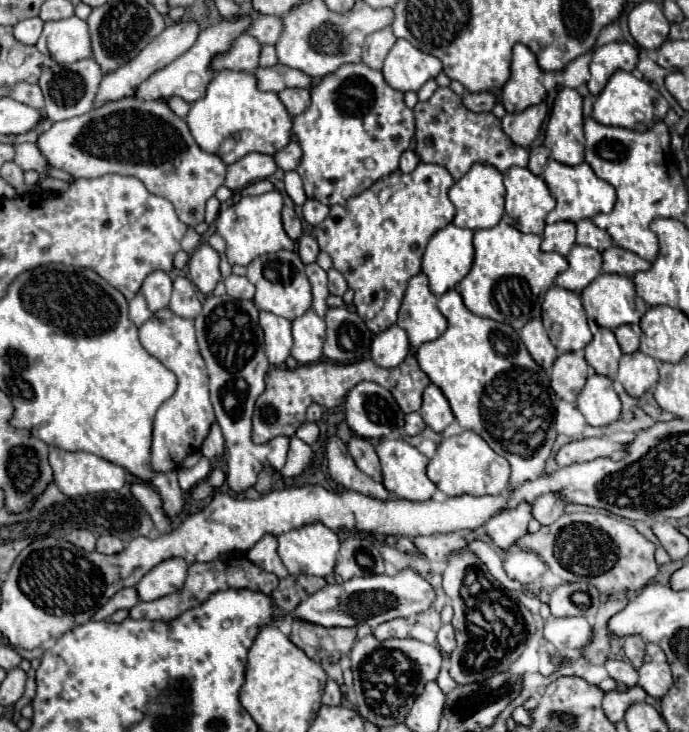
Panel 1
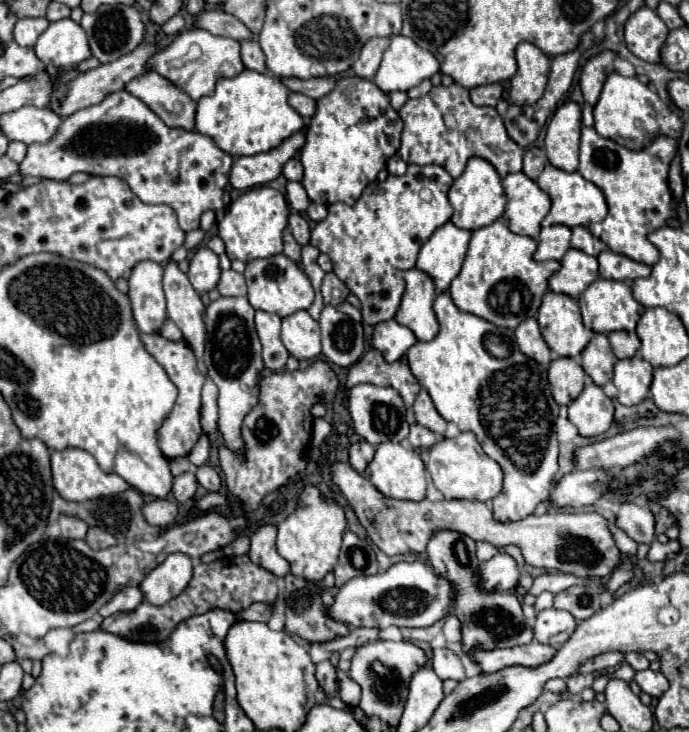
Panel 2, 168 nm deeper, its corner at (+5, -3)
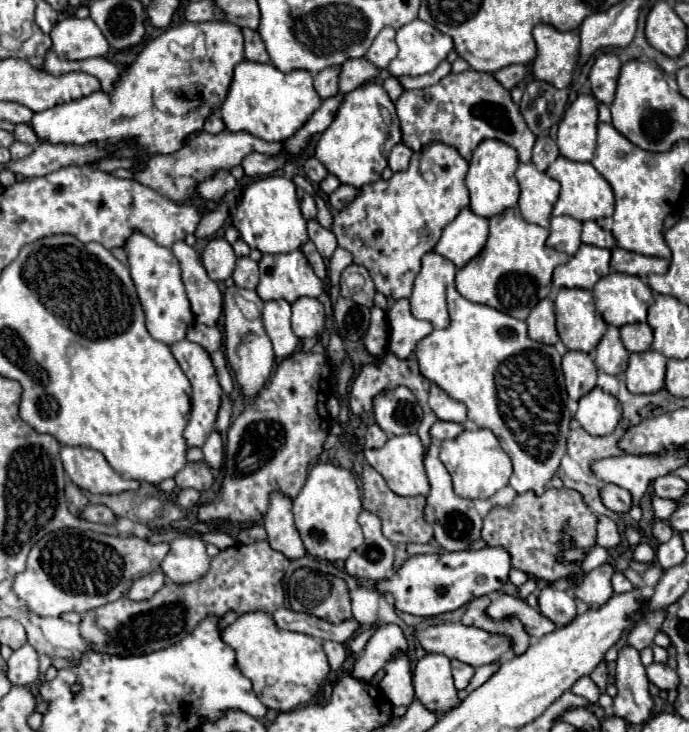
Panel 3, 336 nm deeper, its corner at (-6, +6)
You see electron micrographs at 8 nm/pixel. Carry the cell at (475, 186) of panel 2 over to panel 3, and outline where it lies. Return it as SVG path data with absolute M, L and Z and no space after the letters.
M482 140L478 144L466 174L466 188L470 192L472 212L484 218L492 218L506 208L514 208L518 204L518 182L514 178L518 164L518 152L510 144L500 140Z

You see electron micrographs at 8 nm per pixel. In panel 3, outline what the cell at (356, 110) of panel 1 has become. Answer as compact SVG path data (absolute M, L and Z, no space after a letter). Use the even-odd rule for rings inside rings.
M368 82L344 94L344 104L340 106L334 122L318 136L314 156L328 168L330 174L338 176L342 184L362 188L364 184L380 180L382 170L388 166L388 154L400 142L400 138L402 134L392 100L382 86ZM380 108L386 108L390 112L390 126L384 122Z

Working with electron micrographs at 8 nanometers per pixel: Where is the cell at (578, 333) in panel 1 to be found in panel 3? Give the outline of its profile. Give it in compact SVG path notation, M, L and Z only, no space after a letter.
M560 288L554 296L556 328L568 350L592 352L606 332L606 324L596 324L596 308L590 290Z

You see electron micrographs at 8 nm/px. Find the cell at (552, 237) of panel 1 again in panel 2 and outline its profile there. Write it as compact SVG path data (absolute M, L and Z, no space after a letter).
M551 225L551 227L543 227L541 235L537 239L537 253L535 253L535 261L547 261L547 259L555 259L559 261L565 251L571 247L571 229L565 225Z

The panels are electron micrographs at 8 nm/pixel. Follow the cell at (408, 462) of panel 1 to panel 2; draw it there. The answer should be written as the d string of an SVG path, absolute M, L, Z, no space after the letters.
M385 441L375 449L375 457L367 467L369 481L387 497L393 499L409 499L409 501L423 501L427 491L427 479L425 479L425 465L417 451L405 449L399 443Z

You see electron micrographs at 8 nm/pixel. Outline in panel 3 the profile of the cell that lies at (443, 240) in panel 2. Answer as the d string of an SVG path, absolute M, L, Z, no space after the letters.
M464 208L456 220L444 228L434 252L450 258L458 268L462 268L480 254L486 240L488 220L474 214L470 208Z

